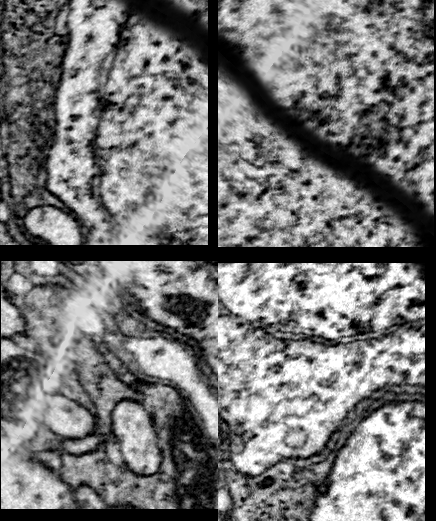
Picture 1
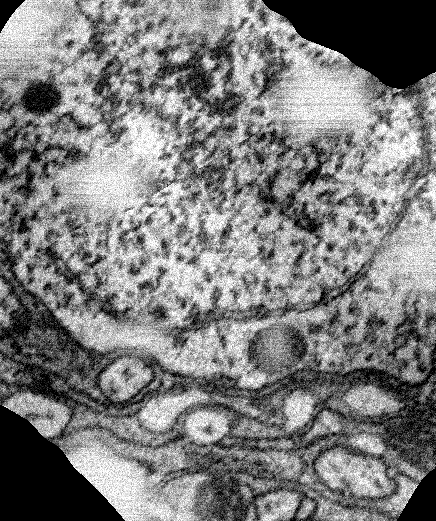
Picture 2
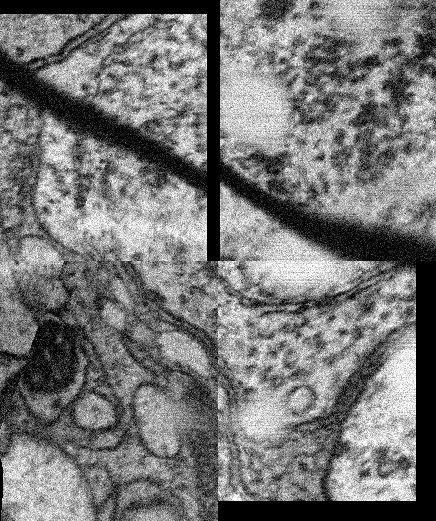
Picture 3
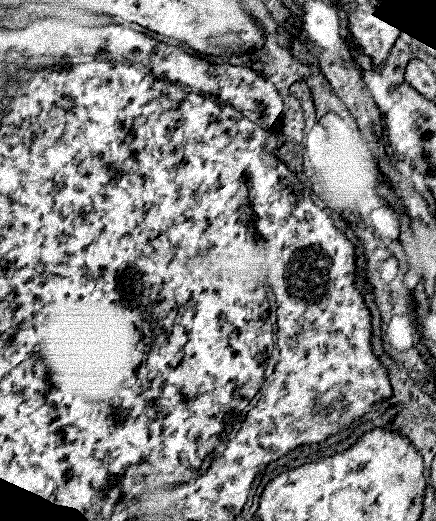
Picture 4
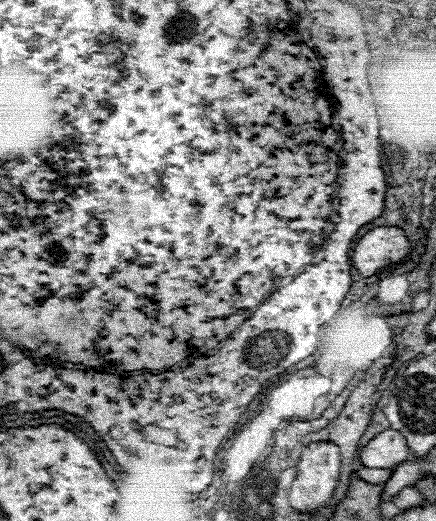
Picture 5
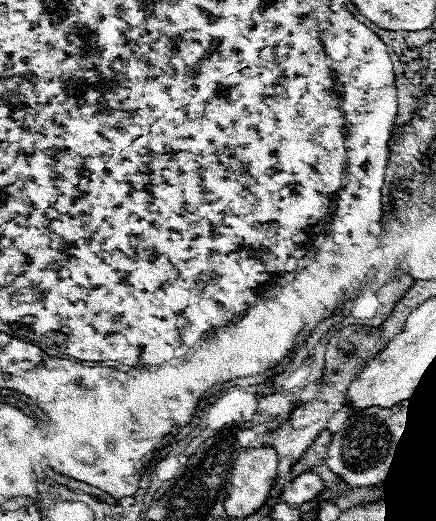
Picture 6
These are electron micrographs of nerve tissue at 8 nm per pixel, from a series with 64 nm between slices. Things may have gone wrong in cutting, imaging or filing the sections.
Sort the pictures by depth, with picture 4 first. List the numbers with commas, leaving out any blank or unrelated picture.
4, 2, 5, 1, 3, 6

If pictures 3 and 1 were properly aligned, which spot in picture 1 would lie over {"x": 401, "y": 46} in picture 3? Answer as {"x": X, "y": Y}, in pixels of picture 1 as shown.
{"x": 401, "y": 45}

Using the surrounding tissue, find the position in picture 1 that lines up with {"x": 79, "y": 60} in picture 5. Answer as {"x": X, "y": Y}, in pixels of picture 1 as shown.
{"x": 350, "y": 49}

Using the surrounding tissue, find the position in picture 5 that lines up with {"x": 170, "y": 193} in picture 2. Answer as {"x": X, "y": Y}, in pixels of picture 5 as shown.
{"x": 210, "y": 172}

